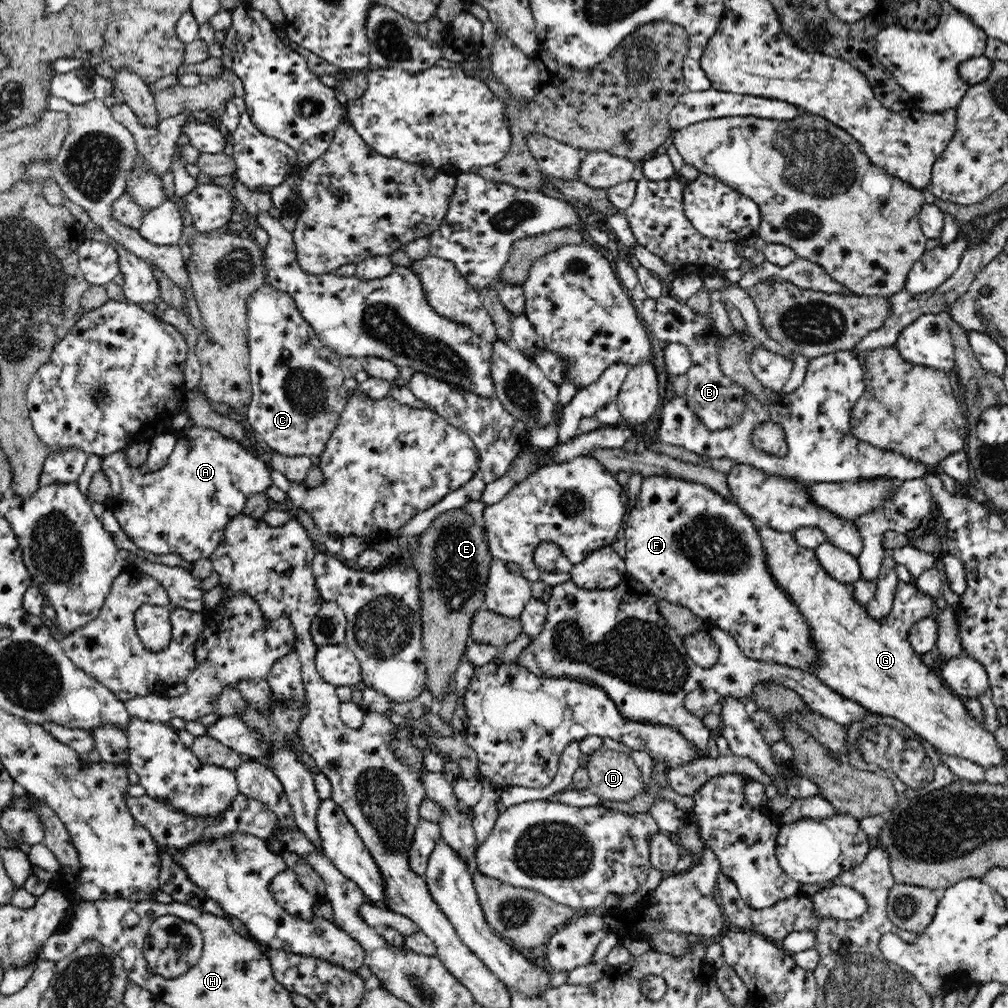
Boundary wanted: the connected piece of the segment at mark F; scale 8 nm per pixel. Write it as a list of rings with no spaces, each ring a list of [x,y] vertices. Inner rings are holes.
[[[652,475],[643,478],[640,494],[638,494],[634,508],[630,509],[630,515],[625,525],[627,544],[626,555],[623,560],[625,561],[626,570],[634,579],[644,584],[644,587],[648,588],[654,596],[675,605],[688,607],[696,616],[714,621],[716,627],[732,636],[740,647],[740,650],[752,660],[763,660],[770,664],[783,664],[784,666],[799,668],[802,672],[814,675],[814,670],[816,670],[816,665],[814,664],[820,658],[820,653],[816,651],[816,647],[812,647],[812,637],[810,637],[811,633],[808,622],[805,621],[800,609],[798,609],[798,605],[788,595],[784,594],[784,591],[780,589],[780,585],[772,577],[772,573],[768,571],[765,551],[760,540],[760,535],[758,535],[758,525],[755,525],[753,520],[735,502],[723,498],[720,494],[704,486],[704,484],[676,479],[676,477]]]

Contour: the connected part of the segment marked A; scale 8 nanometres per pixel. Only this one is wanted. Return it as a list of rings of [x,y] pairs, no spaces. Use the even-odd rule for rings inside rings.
[[[192,426],[178,437],[166,464],[156,472],[141,474],[130,466],[122,450],[103,457],[101,470],[108,476],[112,498],[109,502],[120,529],[142,551],[156,556],[176,554],[191,564],[209,559],[223,539],[230,520],[243,515],[246,502],[257,493],[265,493],[274,483],[266,464],[238,441],[206,427]]]

